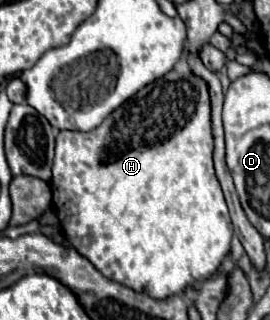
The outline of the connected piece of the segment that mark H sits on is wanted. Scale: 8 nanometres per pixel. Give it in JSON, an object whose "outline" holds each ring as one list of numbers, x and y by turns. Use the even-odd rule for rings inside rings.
{"outline":[[181,61,173,71,169,71,165,77,145,85,141,91,135,93,135,99,131,97,121,107,117,107,99,127,91,131,61,131,55,137,55,161,51,169,51,191,53,191,53,207,59,217,59,225,65,231,67,241,83,255,87,257,99,273,103,273,111,281,119,281,125,287,131,287,135,291,147,293,155,299,167,299,171,295,183,295,189,285,195,281,207,281,217,273,217,267,221,261,229,255,231,249,231,237,233,237,233,225,229,219,229,211,223,199,223,191,219,189,219,181,215,181,215,169,213,169,213,137,211,137,211,105,209,105,209,93,207,85,203,85,201,77,195,77,187,65]]}

